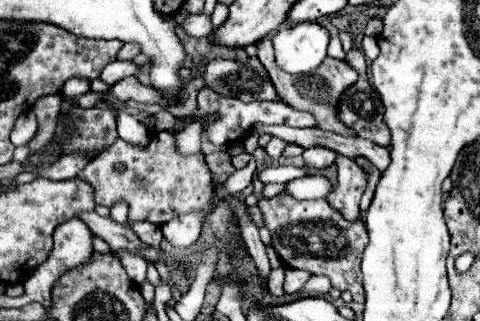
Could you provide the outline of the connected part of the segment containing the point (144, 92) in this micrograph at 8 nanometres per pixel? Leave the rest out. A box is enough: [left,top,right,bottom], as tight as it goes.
[104,76,160,104]

